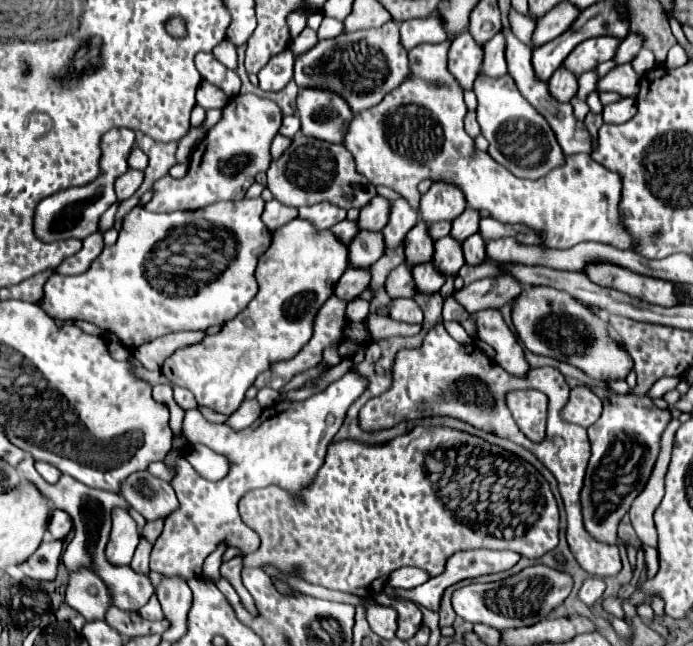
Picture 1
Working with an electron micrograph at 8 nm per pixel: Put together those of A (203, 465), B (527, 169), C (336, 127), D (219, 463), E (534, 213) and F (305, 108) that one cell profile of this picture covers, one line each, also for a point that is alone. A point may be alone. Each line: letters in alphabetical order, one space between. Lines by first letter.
A D
B
C F
E

